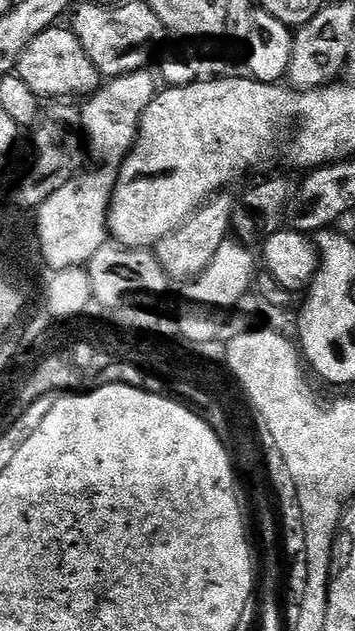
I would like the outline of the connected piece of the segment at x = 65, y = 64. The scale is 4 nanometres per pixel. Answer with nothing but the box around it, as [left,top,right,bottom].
[16,25,103,101]

